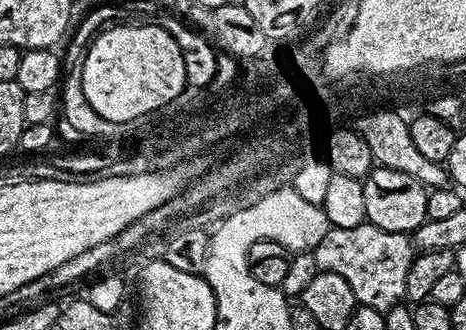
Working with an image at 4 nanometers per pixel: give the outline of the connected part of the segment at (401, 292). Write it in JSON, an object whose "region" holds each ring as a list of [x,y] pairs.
{"region":[[[365,221],[358,227],[330,227],[322,241],[313,246],[312,254],[317,270],[338,274],[346,279],[354,291],[357,304],[384,313],[401,304],[407,296],[406,275],[409,274],[416,249],[409,234],[382,231],[377,225]]]}

